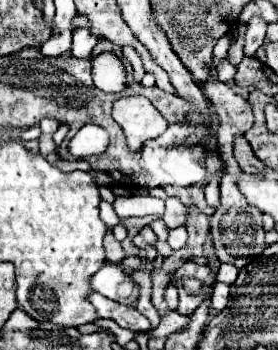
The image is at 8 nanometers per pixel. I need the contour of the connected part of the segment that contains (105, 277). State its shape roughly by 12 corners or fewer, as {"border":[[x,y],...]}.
{"border":[[105,265],[91,285],[121,305],[139,299],[139,285],[129,273]]}

